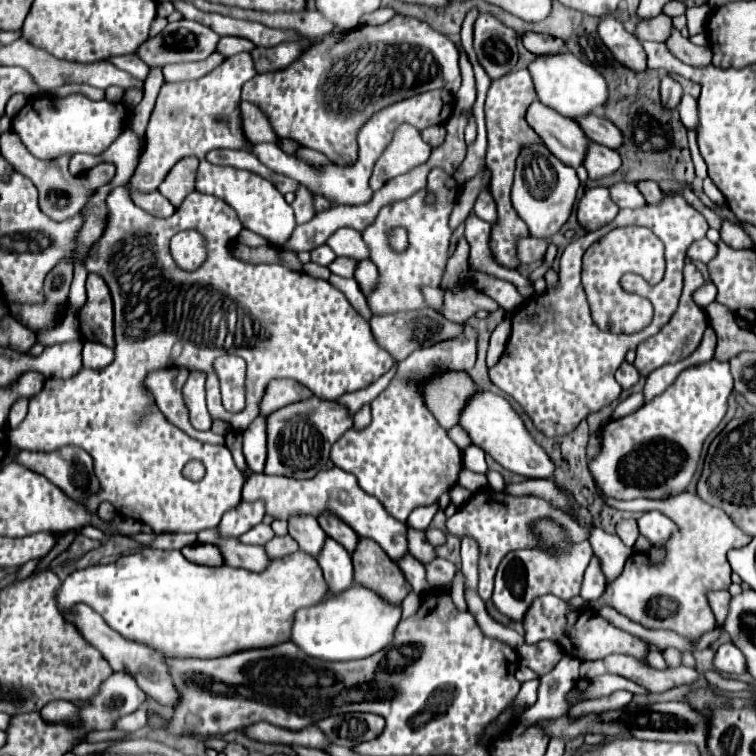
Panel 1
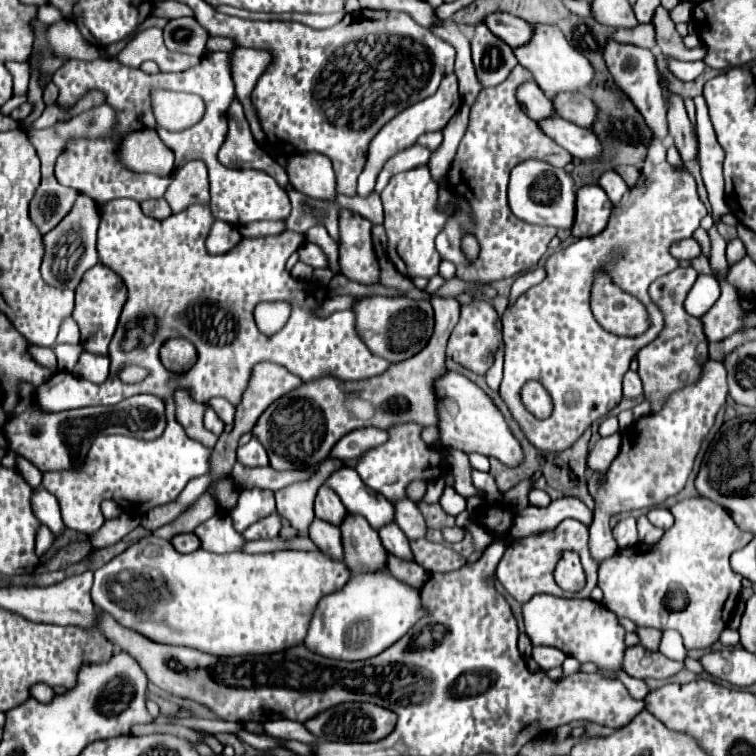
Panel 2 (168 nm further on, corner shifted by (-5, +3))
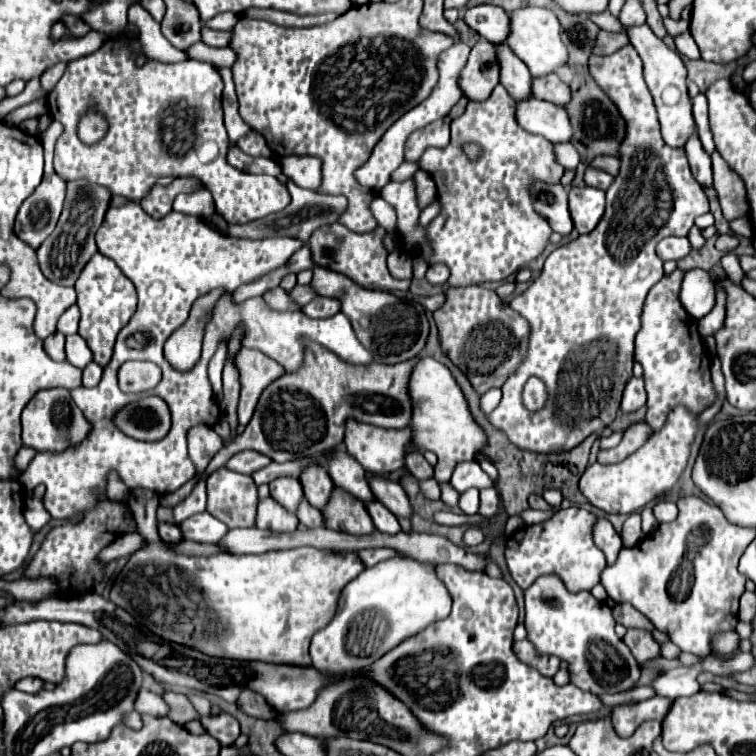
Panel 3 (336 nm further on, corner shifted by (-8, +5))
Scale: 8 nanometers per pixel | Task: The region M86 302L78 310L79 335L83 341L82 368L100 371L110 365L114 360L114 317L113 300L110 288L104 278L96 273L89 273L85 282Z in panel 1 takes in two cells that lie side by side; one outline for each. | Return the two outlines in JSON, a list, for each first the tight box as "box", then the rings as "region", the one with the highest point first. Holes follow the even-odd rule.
[{"box":[78,273,114,348],"region":[[[89,273],[85,282],[86,302],[78,310],[79,335],[83,342],[114,348],[113,300],[104,278]]]},{"box":[82,342,114,371],"region":[[[83,342],[82,368],[100,371],[114,360],[113,348],[102,346],[100,343]]]}]

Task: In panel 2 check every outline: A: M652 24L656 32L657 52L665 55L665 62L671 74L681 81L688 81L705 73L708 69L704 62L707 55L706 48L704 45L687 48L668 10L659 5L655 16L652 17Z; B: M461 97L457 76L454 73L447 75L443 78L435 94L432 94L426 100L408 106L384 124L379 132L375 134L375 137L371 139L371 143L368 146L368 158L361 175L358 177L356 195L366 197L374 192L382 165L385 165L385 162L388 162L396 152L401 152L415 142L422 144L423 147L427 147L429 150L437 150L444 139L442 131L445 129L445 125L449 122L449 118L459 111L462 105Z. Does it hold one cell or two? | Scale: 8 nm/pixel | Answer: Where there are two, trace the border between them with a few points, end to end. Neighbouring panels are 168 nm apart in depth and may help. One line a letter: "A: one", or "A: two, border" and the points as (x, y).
A: two, border (665, 55), (674, 56), (681, 60), (703, 61)
B: two, border (441, 131), (425, 132), (414, 141)

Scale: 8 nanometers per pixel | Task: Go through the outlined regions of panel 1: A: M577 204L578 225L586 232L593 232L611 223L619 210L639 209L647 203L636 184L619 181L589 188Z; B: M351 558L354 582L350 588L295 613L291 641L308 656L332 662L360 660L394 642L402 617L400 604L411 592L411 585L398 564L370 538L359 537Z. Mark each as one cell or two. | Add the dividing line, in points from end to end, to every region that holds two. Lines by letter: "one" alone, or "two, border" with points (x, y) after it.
A: two, border (607, 185), (609, 198), (619, 209)
B: two, border (353, 584), (365, 586), (374, 590), (389, 602), (399, 604)

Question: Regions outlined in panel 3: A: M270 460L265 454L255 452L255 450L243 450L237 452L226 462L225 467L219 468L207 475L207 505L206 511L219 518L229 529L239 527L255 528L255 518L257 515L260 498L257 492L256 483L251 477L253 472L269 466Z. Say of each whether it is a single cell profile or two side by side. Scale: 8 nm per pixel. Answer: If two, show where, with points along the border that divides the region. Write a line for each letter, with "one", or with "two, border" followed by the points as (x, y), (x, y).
A: two, border (224, 467), (237, 471), (250, 475)

